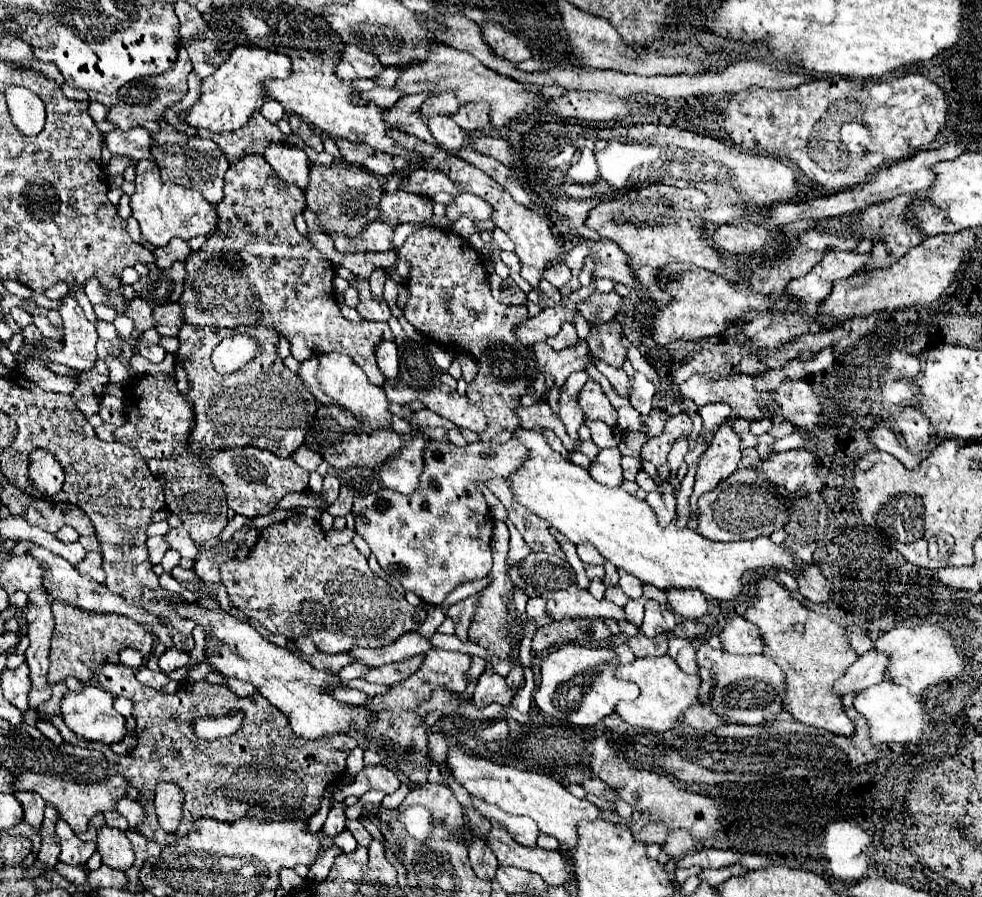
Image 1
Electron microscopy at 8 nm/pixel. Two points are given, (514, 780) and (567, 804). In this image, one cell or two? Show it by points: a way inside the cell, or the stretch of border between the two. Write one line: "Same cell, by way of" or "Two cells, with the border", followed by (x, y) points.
Same cell, by way of (565, 803)

